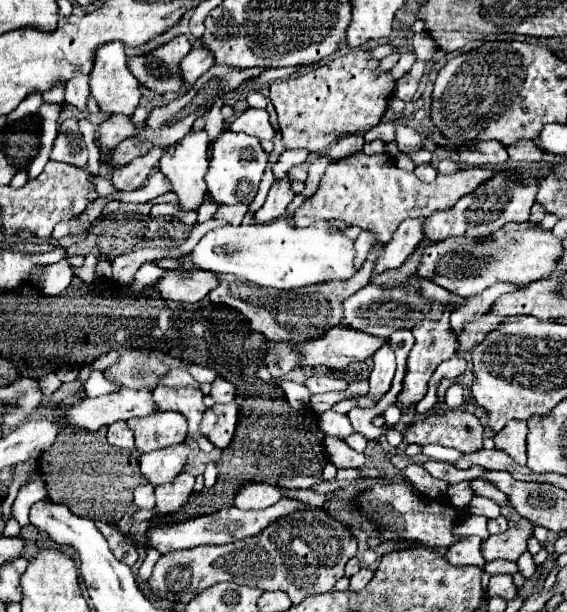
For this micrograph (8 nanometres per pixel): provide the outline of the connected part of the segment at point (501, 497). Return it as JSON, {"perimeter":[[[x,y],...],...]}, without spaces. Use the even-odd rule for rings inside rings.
{"perimeter":[[[480,478],[470,482],[476,490],[476,494],[486,496],[490,500],[494,500],[500,506],[502,516],[508,520],[508,530],[496,536],[490,536],[484,544],[482,544],[482,554],[486,560],[496,560],[496,558],[504,558],[504,560],[512,560],[516,562],[526,550],[528,550],[528,540],[532,538],[532,530],[534,526],[522,518],[508,502],[506,494],[502,494],[500,490],[494,490],[494,486],[490,486],[490,482],[482,482]]]}

